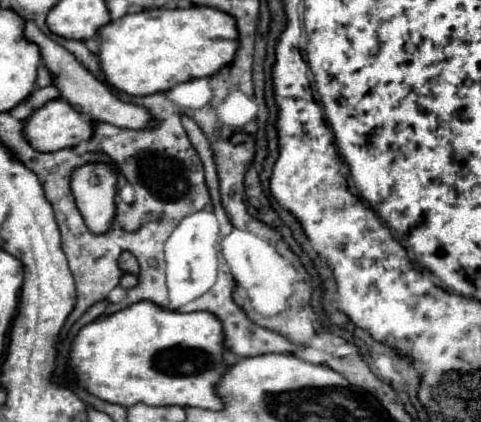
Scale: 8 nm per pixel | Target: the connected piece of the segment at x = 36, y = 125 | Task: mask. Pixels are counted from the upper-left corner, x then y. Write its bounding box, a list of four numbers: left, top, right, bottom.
[24,98,94,152]

